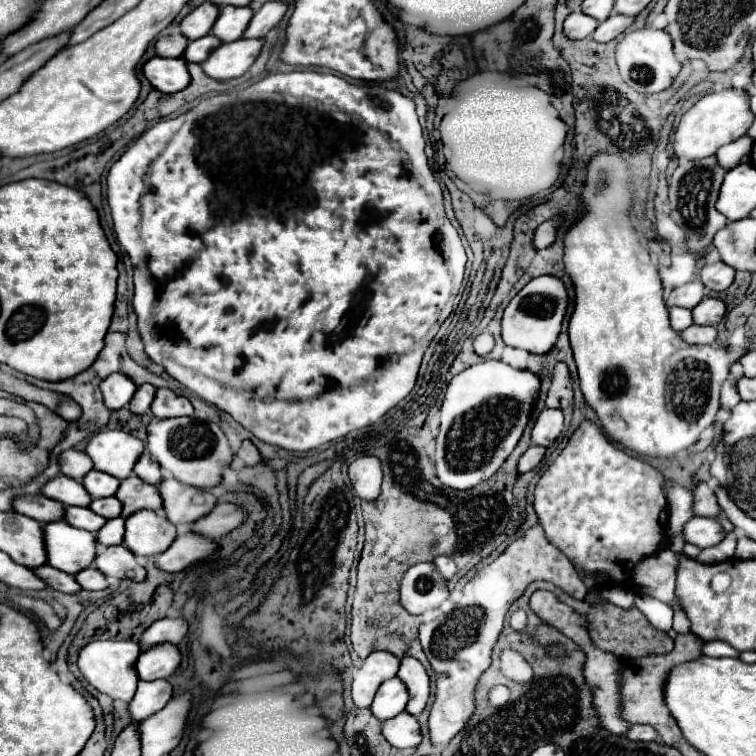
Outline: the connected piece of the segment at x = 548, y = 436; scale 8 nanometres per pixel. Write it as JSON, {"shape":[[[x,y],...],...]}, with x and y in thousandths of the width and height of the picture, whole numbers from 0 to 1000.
{"shape":[[[730,540],[717,542],[704,566],[704,587],[725,593],[741,577],[743,566],[746,566],[743,542],[730,542]]]}

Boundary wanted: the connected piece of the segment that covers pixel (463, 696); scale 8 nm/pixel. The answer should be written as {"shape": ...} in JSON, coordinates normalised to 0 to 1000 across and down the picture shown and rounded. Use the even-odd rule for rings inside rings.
{"shape":[[[714,693],[704,696],[693,709],[680,714],[653,743],[640,749],[624,767],[619,767],[619,772],[614,775],[611,799],[590,820],[577,820],[577,823],[566,823],[566,825],[556,828],[558,857],[563,862],[566,876],[571,878],[571,884],[577,889],[577,926],[571,931],[569,952],[566,952],[566,958],[569,958],[569,981],[574,987],[593,987],[593,981],[616,960],[616,952],[627,942],[630,902],[632,902],[635,892],[648,881],[651,857],[653,857],[653,852],[659,847],[659,839],[664,833],[664,820],[667,820],[672,804],[677,802],[677,796],[685,794],[693,786],[693,780],[698,778],[698,772],[706,770],[706,767],[725,767],[725,770],[735,772],[738,778],[743,778],[746,783],[751,783],[754,788],[759,788],[762,794],[772,794],[772,788],[778,786],[775,772],[770,770],[770,765],[765,762],[765,757],[759,754],[754,741],[722,714]]]}

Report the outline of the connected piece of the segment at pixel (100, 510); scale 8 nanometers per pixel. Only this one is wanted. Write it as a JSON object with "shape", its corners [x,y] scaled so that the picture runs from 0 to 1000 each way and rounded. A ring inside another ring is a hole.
{"shape":[[[151,656],[148,659],[130,659],[130,661],[122,661],[119,675],[124,675],[127,680],[146,688],[146,685],[156,685],[161,680],[161,667]]]}

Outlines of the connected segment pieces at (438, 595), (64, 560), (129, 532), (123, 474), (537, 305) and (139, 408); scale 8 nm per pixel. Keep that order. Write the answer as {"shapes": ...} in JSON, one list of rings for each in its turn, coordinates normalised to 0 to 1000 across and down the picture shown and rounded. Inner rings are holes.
{"shapes":[[[[556,743],[548,746],[532,765],[532,775],[529,775],[529,796],[532,802],[545,810],[545,812],[558,812],[563,804],[569,802],[579,802],[585,794],[593,791],[593,778],[590,770],[585,767],[585,762],[579,759],[577,749],[571,743]]],[[[87,688],[58,696],[63,746],[101,762],[127,738],[127,709],[116,701],[93,696]]],[[[177,677],[167,685],[164,720],[180,735],[214,733],[233,714],[233,698],[212,677]]],[[[164,569],[130,571],[114,590],[114,601],[122,606],[124,619],[167,635],[175,630],[175,619],[188,603],[190,585]]],[[[712,365],[701,370],[669,405],[664,418],[664,447],[672,458],[706,468],[722,468],[735,455],[743,423],[751,407],[751,386],[735,365]]],[[[188,508],[180,513],[177,519],[177,526],[172,529],[169,540],[175,548],[193,548],[198,542],[198,534],[206,524],[206,513],[201,508]]]]}

